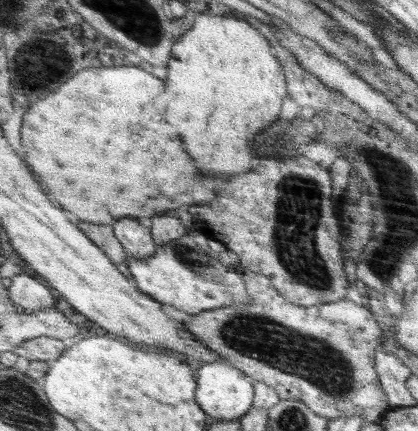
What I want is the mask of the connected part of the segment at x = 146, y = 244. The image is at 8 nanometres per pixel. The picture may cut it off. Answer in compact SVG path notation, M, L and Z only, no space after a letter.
M124 217L115 225L115 233L132 257L147 259L156 255L158 244L153 236L153 229L140 224L139 218Z

